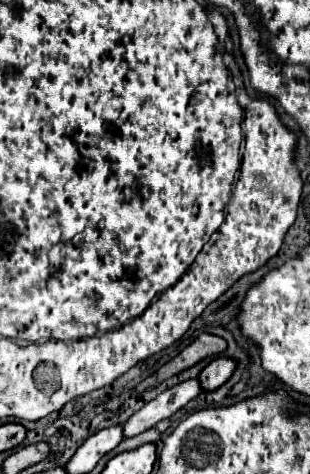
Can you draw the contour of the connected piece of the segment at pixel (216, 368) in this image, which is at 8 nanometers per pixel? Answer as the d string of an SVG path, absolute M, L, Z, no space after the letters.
M220 355L220 357L212 359L212 361L204 367L204 371L200 373L200 383L202 383L204 391L214 391L214 389L218 389L224 381L228 381L228 379L232 377L232 373L236 371L236 365L238 365L238 363L236 363L232 357Z

